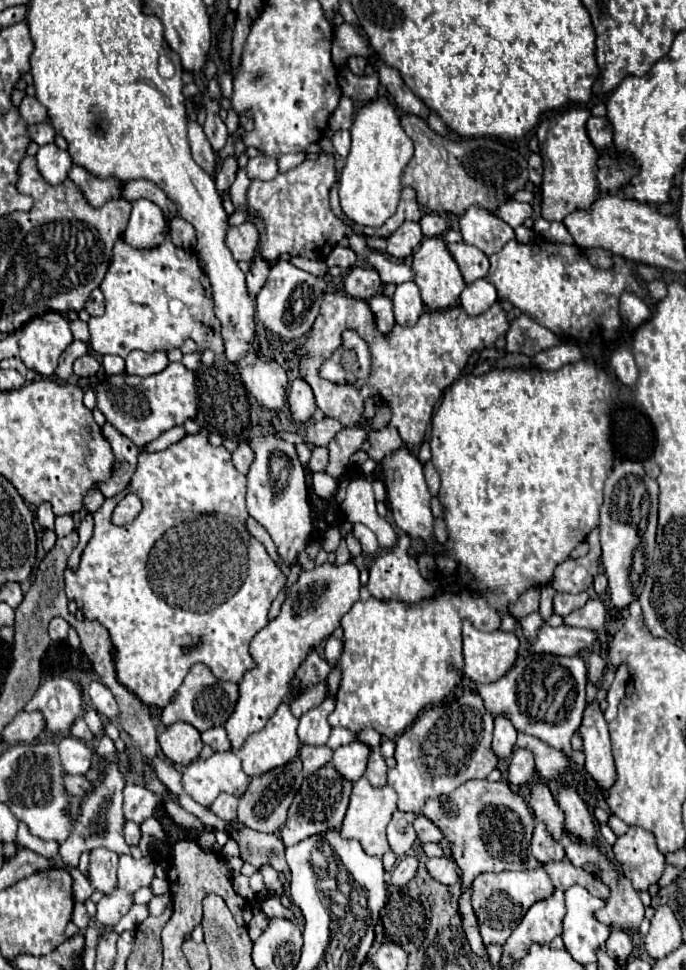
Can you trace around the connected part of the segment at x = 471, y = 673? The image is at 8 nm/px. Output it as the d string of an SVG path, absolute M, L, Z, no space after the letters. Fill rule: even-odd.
M464 621L464 675L474 683L494 683L514 665L518 657L518 637L502 629L486 633Z

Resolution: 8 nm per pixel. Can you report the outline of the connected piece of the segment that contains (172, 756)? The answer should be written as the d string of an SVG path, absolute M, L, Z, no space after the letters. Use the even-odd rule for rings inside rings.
M174 723L166 727L158 736L159 745L165 756L173 764L186 767L194 759L198 759L202 741L200 733L190 723Z

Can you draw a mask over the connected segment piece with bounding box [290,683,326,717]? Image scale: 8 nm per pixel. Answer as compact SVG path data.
M320 683L320 685L316 685L314 689L308 689L308 691L304 691L302 695L298 695L298 697L290 703L292 715L294 715L294 717L300 717L302 713L306 713L306 711L312 709L312 707L320 705L320 703L324 701L324 693L326 693L326 687L324 687L324 683Z

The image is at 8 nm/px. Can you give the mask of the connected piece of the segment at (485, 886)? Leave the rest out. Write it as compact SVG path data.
M544 865L530 871L502 871L502 873L482 873L472 883L472 905L480 925L480 935L484 945L504 945L516 927L516 903L522 911L528 911L536 901L548 899L554 893L554 885Z

